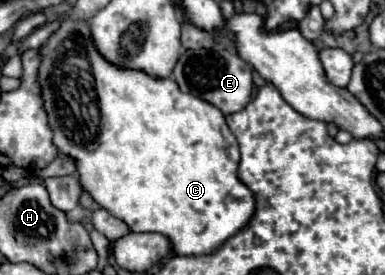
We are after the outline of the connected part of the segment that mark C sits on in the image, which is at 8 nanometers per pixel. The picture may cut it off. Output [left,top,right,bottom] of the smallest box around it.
[38,18,256,256]

